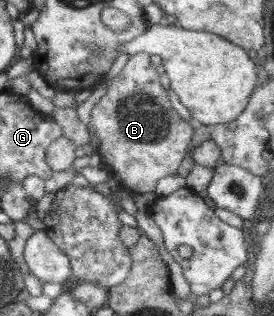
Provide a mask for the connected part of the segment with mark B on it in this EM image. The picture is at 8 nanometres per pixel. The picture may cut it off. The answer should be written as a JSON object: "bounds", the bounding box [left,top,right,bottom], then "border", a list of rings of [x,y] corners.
{"bounds":[89,53,193,194],"border":[[[148,53],[131,54],[126,66],[117,77],[109,81],[106,95],[96,105],[92,105],[92,122],[89,126],[94,135],[94,152],[103,157],[107,168],[116,172],[122,179],[125,191],[133,194],[152,193],[162,177],[174,175],[182,159],[189,152],[193,129],[172,108],[167,91],[162,88],[156,66]]]}

